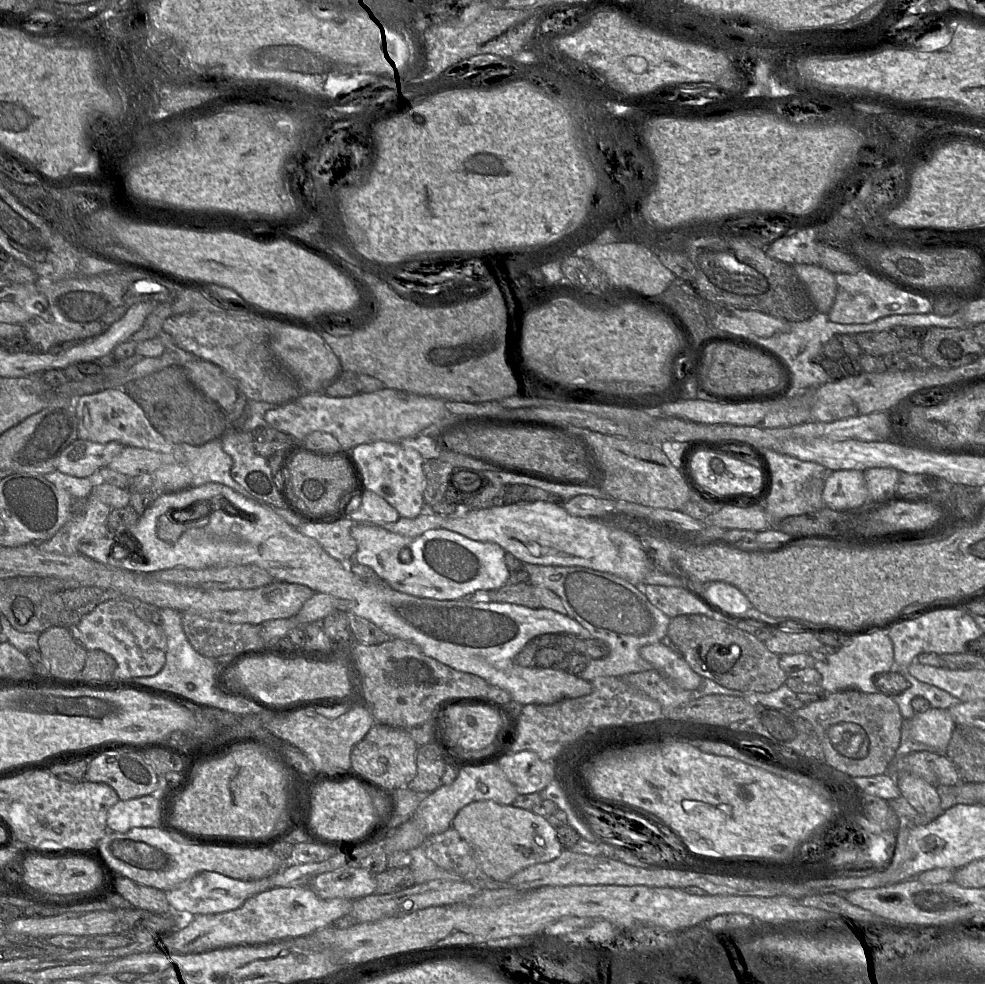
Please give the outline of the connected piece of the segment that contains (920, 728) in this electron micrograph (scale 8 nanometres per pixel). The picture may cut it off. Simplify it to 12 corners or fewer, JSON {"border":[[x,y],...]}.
{"border":[[948,709],[909,720],[912,738],[945,753],[956,725]]}

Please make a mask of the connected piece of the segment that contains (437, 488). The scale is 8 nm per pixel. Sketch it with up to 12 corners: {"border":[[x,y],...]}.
{"border":[[438,458],[424,460],[424,501],[445,498],[453,465]]}

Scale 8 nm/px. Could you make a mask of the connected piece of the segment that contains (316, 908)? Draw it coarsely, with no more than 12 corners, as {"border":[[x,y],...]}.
{"border":[[308,886],[266,890],[195,915],[166,956],[311,934],[353,901]]}

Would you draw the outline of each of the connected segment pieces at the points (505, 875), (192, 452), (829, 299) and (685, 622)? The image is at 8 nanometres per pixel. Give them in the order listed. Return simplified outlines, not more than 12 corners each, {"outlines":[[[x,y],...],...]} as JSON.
{"outlines":[[[492,800],[452,827],[506,881],[564,850],[546,818]],[[220,439],[178,444],[175,462],[188,466],[191,487],[227,486],[253,498],[231,476]],[[819,265],[793,268],[817,311],[828,314],[835,274]],[[701,614],[668,640],[702,678],[770,692],[788,674],[752,634]]]}

